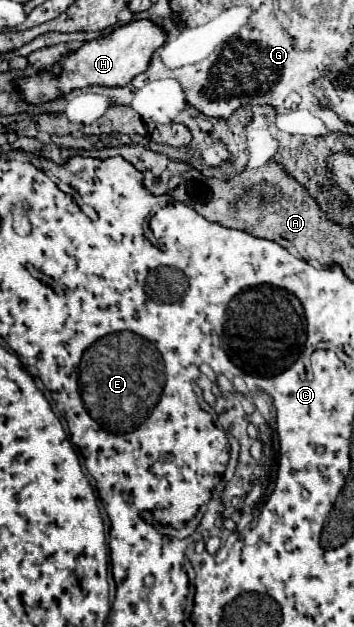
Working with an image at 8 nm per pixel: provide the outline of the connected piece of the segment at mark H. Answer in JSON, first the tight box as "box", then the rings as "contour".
{"box":[17,19,167,103],"contour":[[[137,19],[127,25],[121,25],[85,45],[81,45],[77,51],[69,53],[63,59],[63,73],[59,77],[31,77],[31,79],[19,79],[17,89],[23,93],[25,101],[29,103],[45,103],[55,99],[61,93],[69,93],[77,87],[89,87],[89,85],[107,85],[107,87],[121,87],[127,85],[135,75],[147,71],[153,53],[167,41],[167,33],[161,25],[155,25],[151,19]]]}

